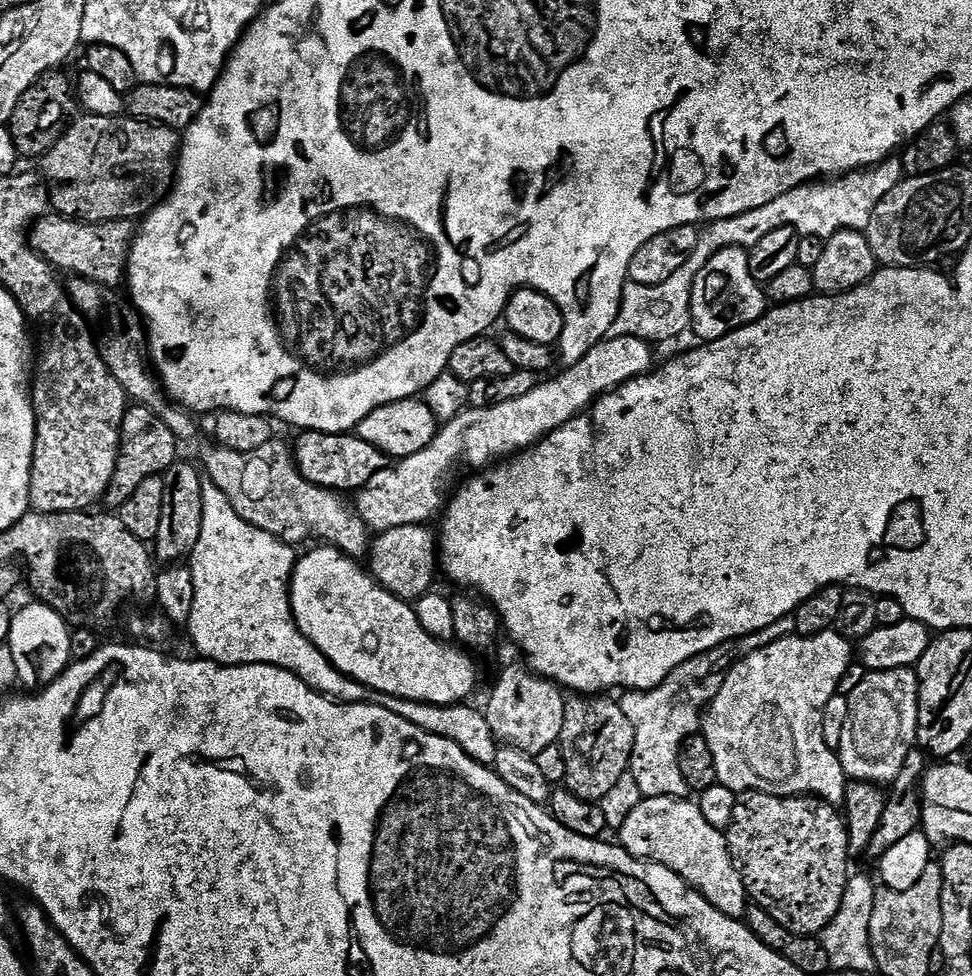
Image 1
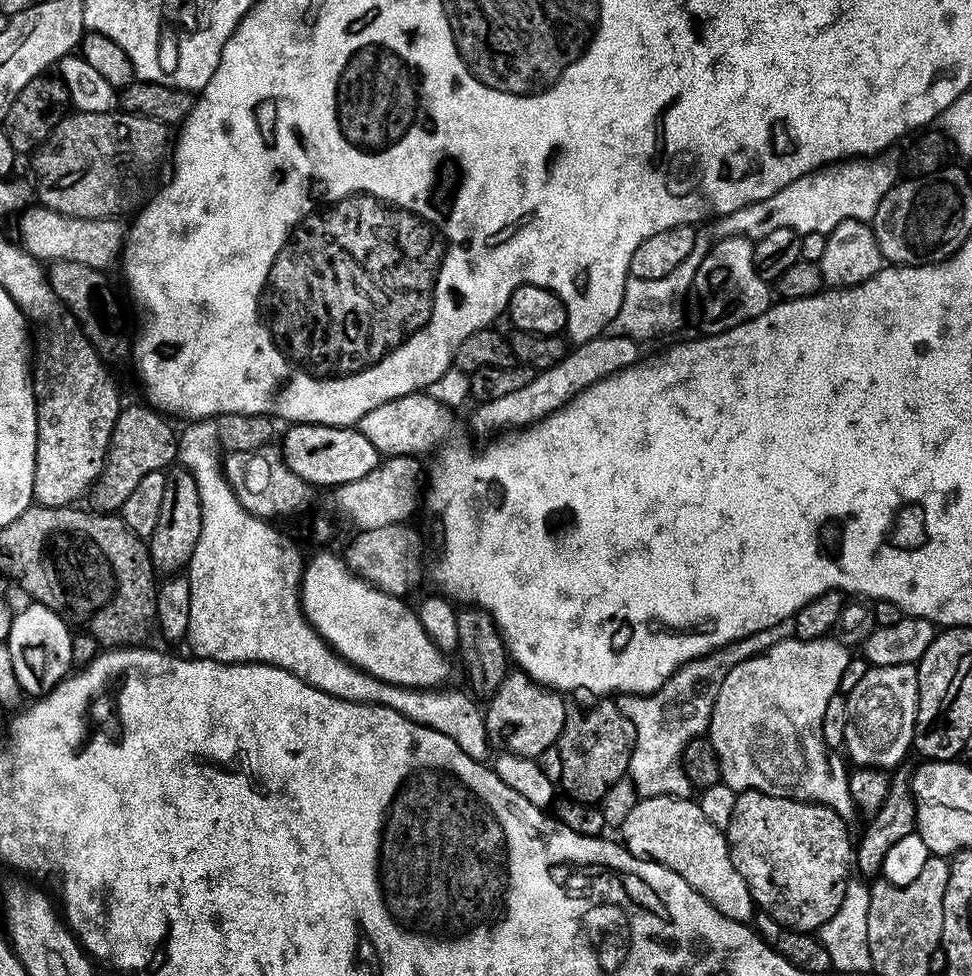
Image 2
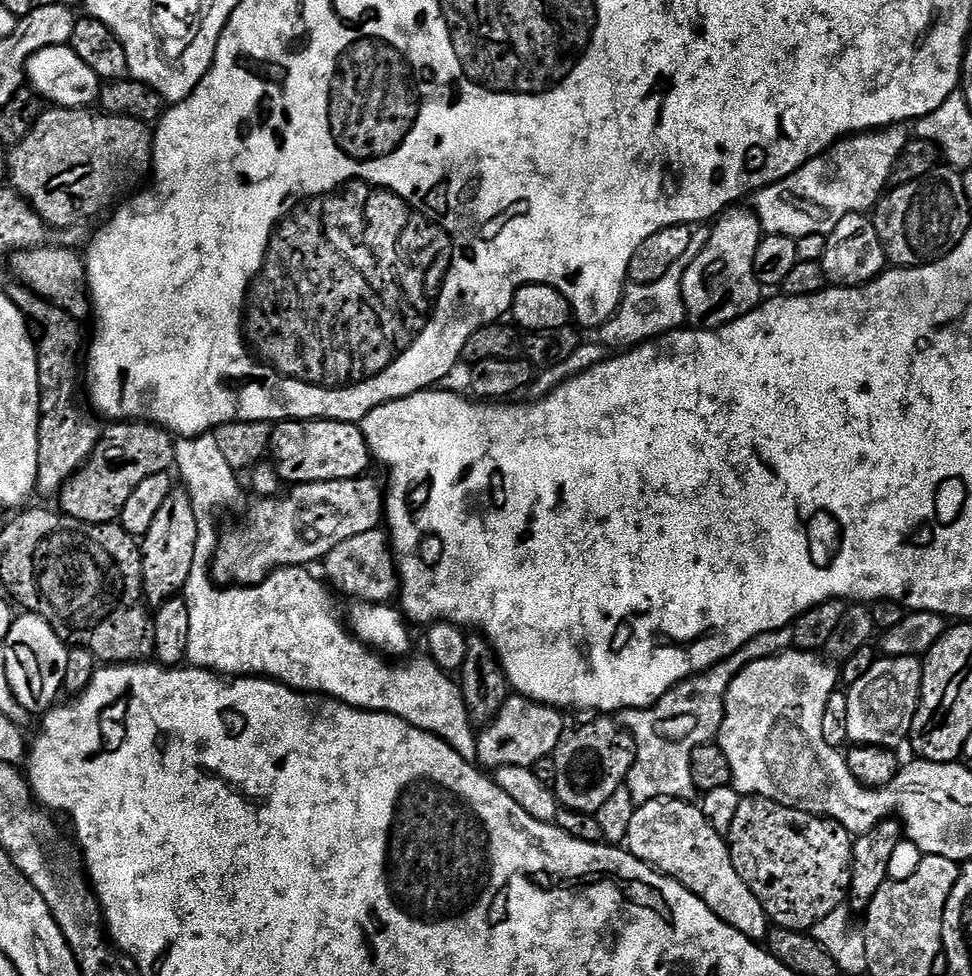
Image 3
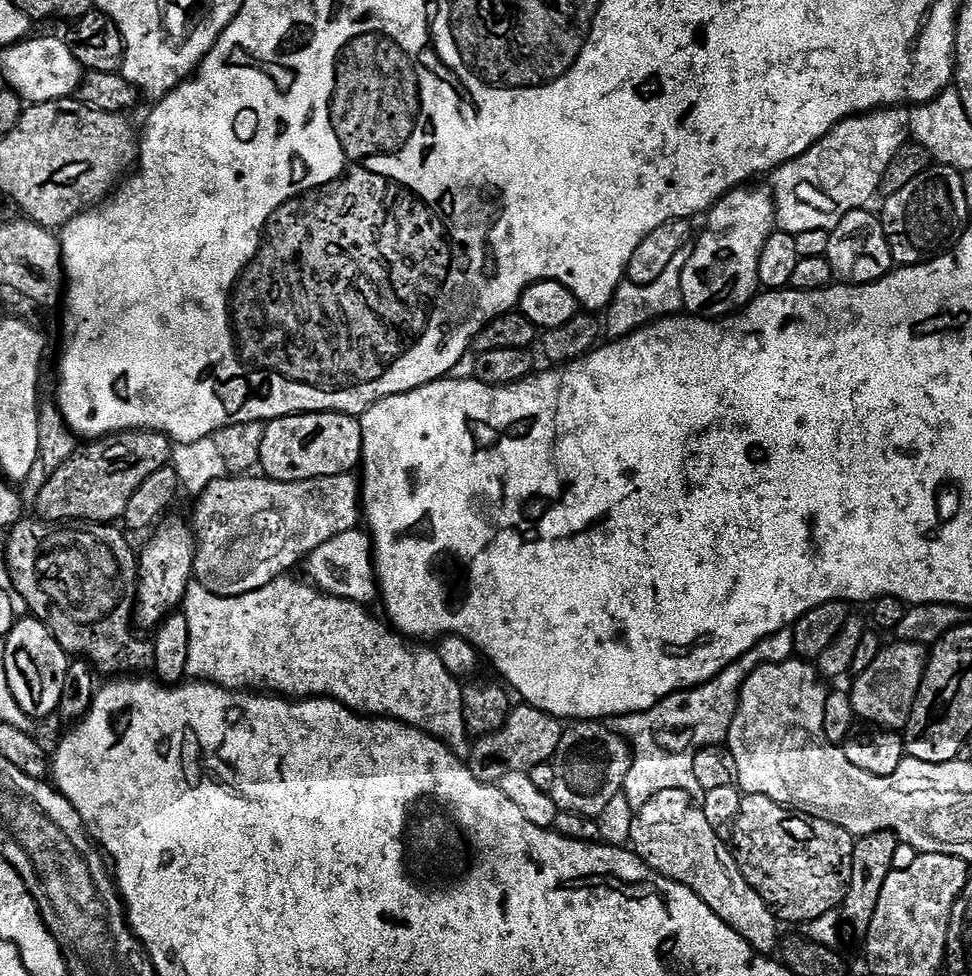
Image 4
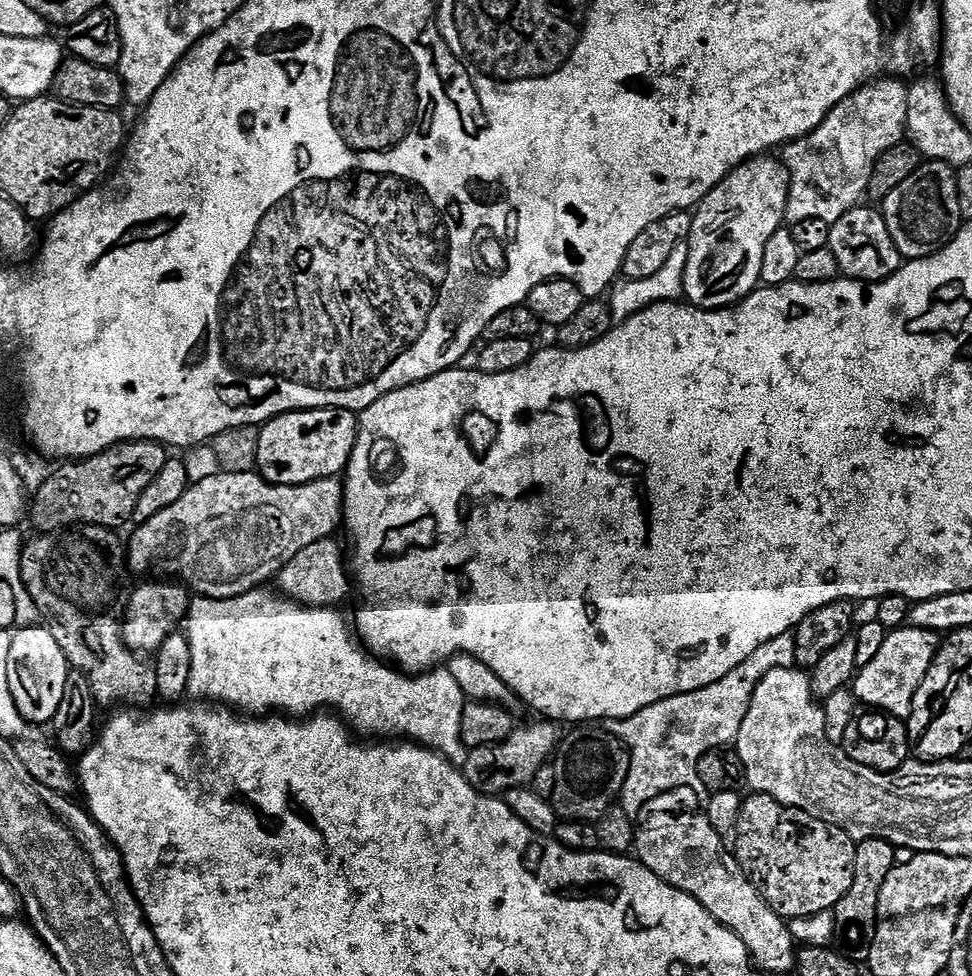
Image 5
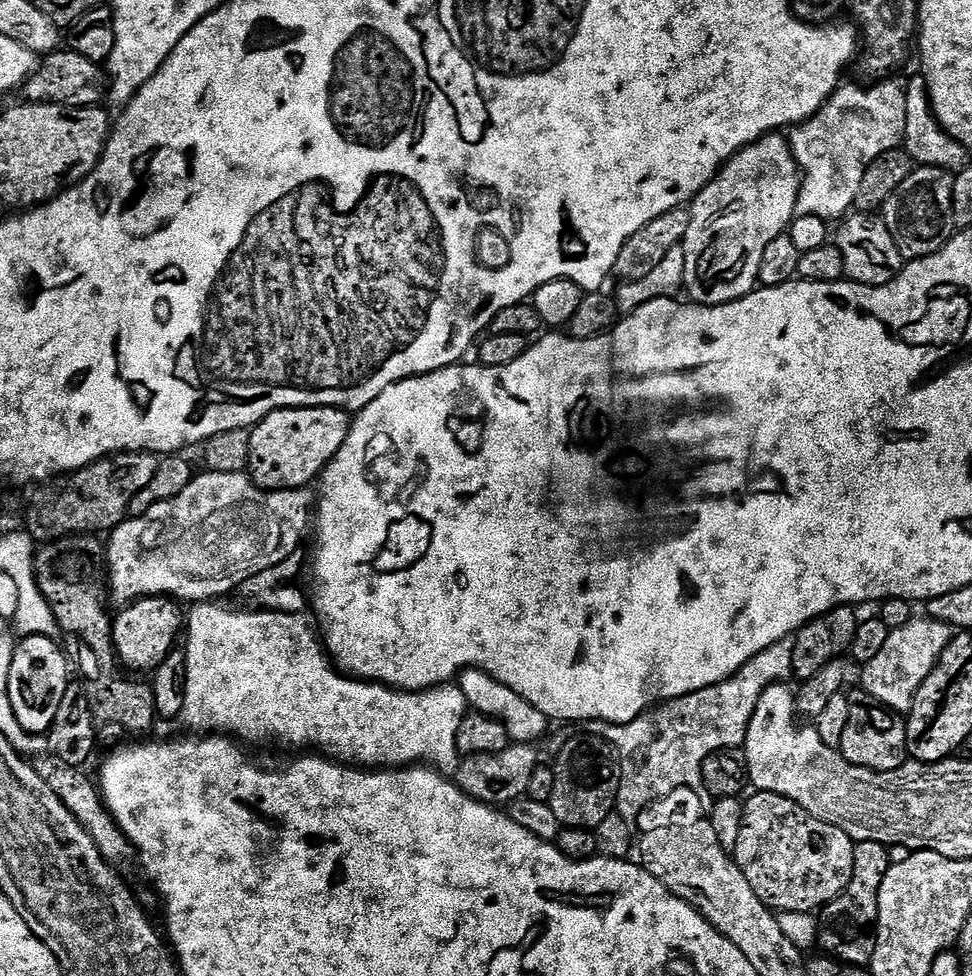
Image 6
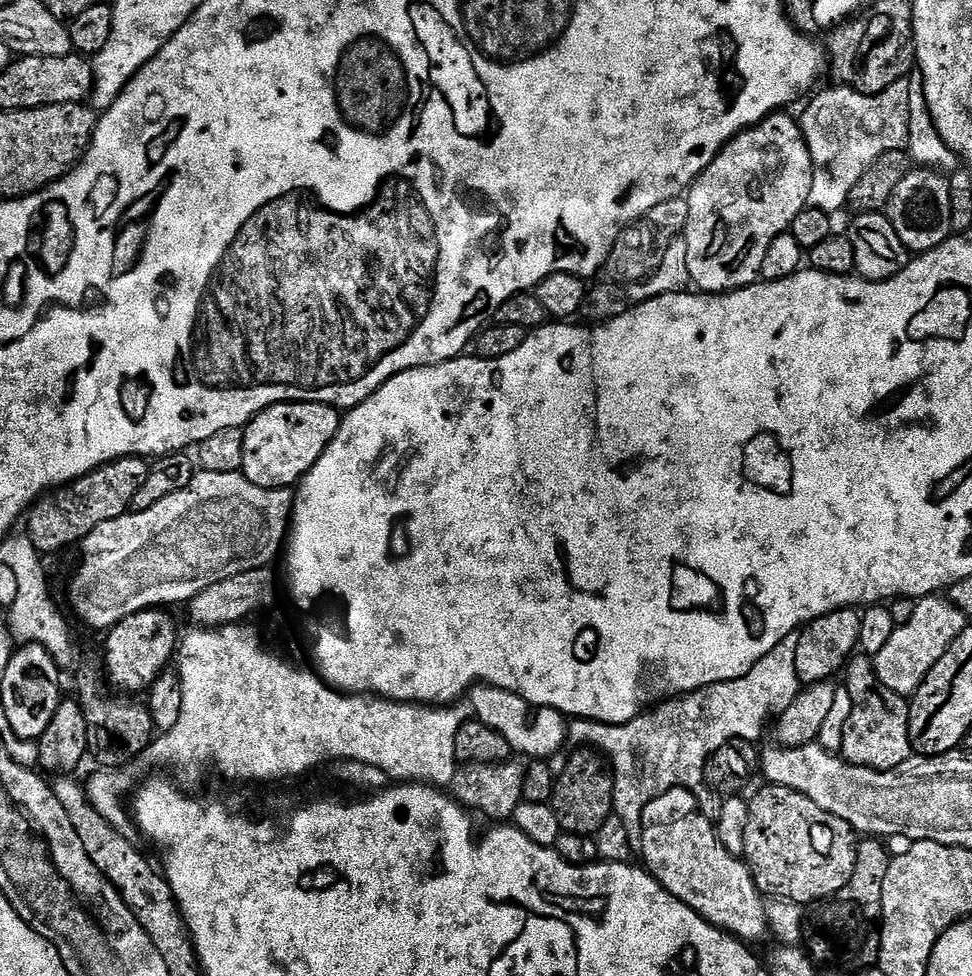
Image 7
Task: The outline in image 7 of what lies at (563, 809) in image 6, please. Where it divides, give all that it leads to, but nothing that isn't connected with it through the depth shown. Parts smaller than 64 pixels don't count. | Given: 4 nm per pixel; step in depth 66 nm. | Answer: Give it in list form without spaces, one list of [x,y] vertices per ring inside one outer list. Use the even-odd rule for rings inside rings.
[[[599,751],[576,752],[568,760],[568,765],[556,778],[552,809],[558,814],[561,832],[595,837],[603,823],[613,816],[614,782],[609,761]]]

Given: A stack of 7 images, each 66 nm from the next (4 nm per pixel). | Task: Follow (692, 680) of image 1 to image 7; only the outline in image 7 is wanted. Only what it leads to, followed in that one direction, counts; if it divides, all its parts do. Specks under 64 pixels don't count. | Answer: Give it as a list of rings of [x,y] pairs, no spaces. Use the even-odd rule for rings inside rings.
[[[799,631],[786,634],[786,638],[782,638],[782,642],[778,642],[778,646],[774,646],[774,650],[770,650],[770,654],[766,654],[766,658],[758,661],[749,672],[742,674],[742,678],[734,678],[730,682],[718,682],[714,686],[699,688],[697,692],[689,692],[683,698],[663,701],[651,710],[641,712],[633,720],[627,720],[624,724],[588,722],[583,725],[585,734],[592,736],[593,742],[597,744],[593,745],[605,757],[610,758],[612,776],[616,779],[612,803],[614,815],[625,823],[632,842],[639,841],[641,834],[644,833],[642,814],[646,806],[654,802],[654,798],[666,794],[672,788],[687,788],[700,801],[700,811],[705,816],[712,818],[717,815],[721,801],[704,782],[704,764],[708,761],[708,753],[721,748],[731,740],[756,738],[756,735],[763,730],[764,723],[767,722],[771,712],[779,713],[790,702],[794,702],[802,687],[798,674],[794,670],[799,637]]]

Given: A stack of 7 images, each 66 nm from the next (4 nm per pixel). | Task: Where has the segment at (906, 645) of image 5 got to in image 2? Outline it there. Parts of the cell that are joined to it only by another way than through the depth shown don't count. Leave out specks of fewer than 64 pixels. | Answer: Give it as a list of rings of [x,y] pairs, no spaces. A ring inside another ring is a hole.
[[[907,664],[906,666],[886,666],[885,668],[874,668],[871,667],[869,674],[866,678],[862,679],[859,683],[858,688],[852,692],[851,695],[847,697],[849,704],[849,722],[851,724],[848,730],[848,739],[846,745],[846,752],[852,755],[853,765],[863,766],[866,768],[883,768],[885,770],[896,770],[901,767],[900,764],[904,759],[913,751],[913,744],[915,742],[915,722],[918,718],[919,712],[919,670],[917,665]]]

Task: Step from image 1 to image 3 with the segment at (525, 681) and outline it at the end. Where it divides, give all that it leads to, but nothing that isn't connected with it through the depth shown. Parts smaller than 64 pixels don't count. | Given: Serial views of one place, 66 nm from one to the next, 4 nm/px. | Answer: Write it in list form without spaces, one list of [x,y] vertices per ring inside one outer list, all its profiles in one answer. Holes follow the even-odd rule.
[[[519,694],[509,695],[502,710],[494,717],[492,723],[476,737],[476,760],[479,767],[484,770],[495,770],[502,766],[532,768],[538,762],[549,759],[555,753],[560,739],[566,735],[564,716],[565,713],[561,709],[553,708],[550,704],[540,704],[537,700],[529,700],[528,697]]]

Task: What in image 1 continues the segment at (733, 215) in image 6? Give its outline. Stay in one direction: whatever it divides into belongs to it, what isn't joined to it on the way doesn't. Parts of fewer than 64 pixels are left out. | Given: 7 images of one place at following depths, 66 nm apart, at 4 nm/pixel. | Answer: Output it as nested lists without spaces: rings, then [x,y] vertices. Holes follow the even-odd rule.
[[[738,247],[723,248],[721,252],[714,254],[710,258],[710,262],[706,262],[706,266],[702,266],[702,270],[694,282],[692,287],[692,323],[690,328],[693,333],[696,331],[697,341],[717,340],[742,326],[750,326],[754,322],[758,322],[758,318],[762,318],[769,307],[770,301],[761,281],[756,280],[754,274],[750,272],[748,252]]]

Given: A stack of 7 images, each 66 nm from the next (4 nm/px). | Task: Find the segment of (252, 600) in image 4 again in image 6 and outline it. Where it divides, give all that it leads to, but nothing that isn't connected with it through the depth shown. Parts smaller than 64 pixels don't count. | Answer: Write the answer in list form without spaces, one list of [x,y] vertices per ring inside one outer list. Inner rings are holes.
[[[200,602],[195,605],[196,608],[191,613],[190,611],[186,616],[186,640],[188,636],[188,645],[186,645],[186,651],[188,657],[186,658],[186,698],[184,699],[184,710],[182,713],[182,720],[185,720],[190,727],[193,728],[193,733],[196,734],[227,734],[229,737],[235,738],[237,741],[245,742],[244,740],[249,740],[252,744],[264,744],[267,740],[273,740],[276,744],[285,744],[288,748],[300,748],[296,750],[315,750],[317,753],[323,754],[325,757],[331,758],[336,762],[343,762],[345,765],[352,766],[363,766],[368,770],[395,770],[398,768],[406,768],[409,766],[427,766],[429,768],[434,768],[436,771],[440,772],[443,776],[449,778],[455,777],[458,766],[462,759],[460,751],[458,750],[458,726],[462,726],[462,718],[468,715],[470,709],[466,698],[462,694],[462,690],[452,682],[441,684],[439,688],[429,688],[423,692],[402,692],[394,688],[388,687],[387,684],[378,684],[370,680],[361,680],[359,678],[353,678],[351,675],[345,674],[334,667],[333,661],[330,659],[323,643],[321,637],[318,635],[317,629],[312,628],[303,619],[303,615],[294,612],[265,612],[263,610],[244,610],[248,612],[239,612],[236,608],[223,608],[223,603],[220,602]]]

